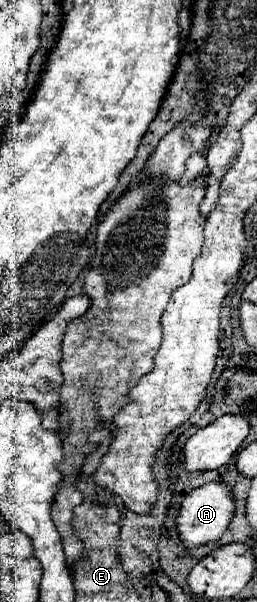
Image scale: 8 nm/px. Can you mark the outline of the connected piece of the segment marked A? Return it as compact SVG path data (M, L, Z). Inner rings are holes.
M208 482L204 486L192 490L190 494L186 494L180 514L176 518L176 528L178 528L178 534L184 542L184 546L196 548L196 546L202 546L208 542L216 542L228 528L230 520L234 518L234 512L236 512L236 504L234 504L232 488L224 482Z

